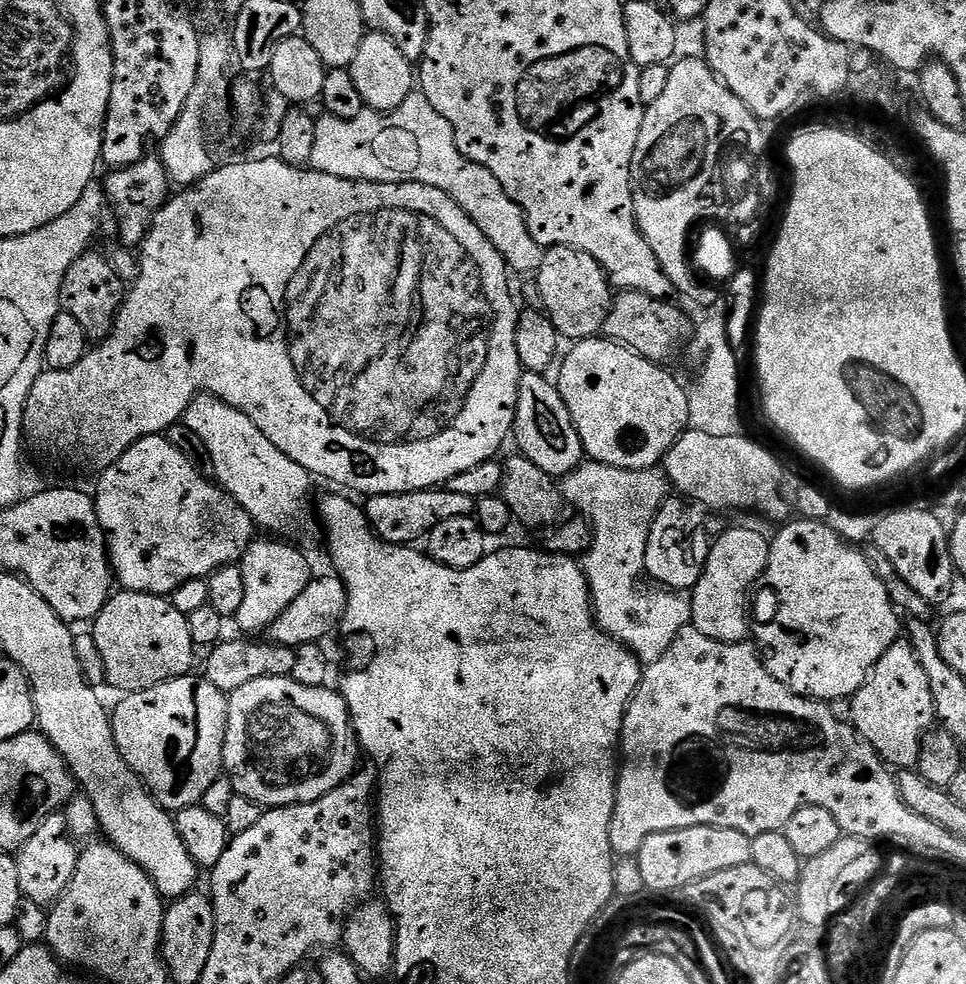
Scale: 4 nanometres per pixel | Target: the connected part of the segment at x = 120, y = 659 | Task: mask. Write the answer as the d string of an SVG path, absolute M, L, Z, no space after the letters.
M120 590L109 596L96 615L90 631L94 642L98 642L102 662L106 662L106 681L120 694L141 692L193 671L194 645L188 617L172 602L163 596Z

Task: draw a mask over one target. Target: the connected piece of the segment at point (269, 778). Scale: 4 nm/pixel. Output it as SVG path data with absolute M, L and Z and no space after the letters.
M275 676L274 678L257 678L256 681L234 690L228 696L228 729L224 739L224 767L223 775L232 783L237 796L250 798L250 802L259 804L261 809L285 808L295 804L309 804L342 786L357 771L356 752L358 753L358 741L356 730L352 726L352 716L348 712L348 704L339 691L332 686L315 688L314 686L302 686L291 676Z

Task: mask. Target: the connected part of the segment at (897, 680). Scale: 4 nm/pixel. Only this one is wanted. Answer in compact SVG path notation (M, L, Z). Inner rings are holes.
M901 638L893 642L890 650L878 658L867 682L851 697L850 703L852 727L885 764L896 770L912 770L919 765L920 744L937 718L930 682L926 682L926 670L922 670L911 640Z

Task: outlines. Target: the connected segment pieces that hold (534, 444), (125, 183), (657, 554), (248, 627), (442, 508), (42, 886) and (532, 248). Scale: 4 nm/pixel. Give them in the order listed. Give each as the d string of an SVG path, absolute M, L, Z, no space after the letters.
M524 372L520 377L520 385L518 386L518 406L516 407L516 426L514 429L514 444L518 447L519 455L525 456L530 462L534 462L534 466L538 466L538 470L546 470L546 474L550 474L553 478L563 478L570 475L578 467L579 464L585 463L586 457L584 454L584 447L578 438L578 430L574 426L574 422L570 418L570 410L566 410L566 402L562 402L562 394L560 389L556 387L551 379L547 380L547 375L538 372Z
M146 154L138 162L125 168L118 168L107 173L109 176L102 180L102 191L107 207L116 215L116 224L120 227L120 236L128 244L139 245L149 228L151 228L158 210L170 199L170 181L166 174L166 166L161 162L159 155Z
M676 496L664 501L663 506L653 516L644 551L645 573L662 583L659 585L675 592L688 592L696 587L711 548L709 536L694 526L682 503L684 502Z
M264 538L268 540L257 539L247 550L244 551L243 560L239 561L240 569L242 570L242 578L246 585L246 598L242 602L242 607L239 608L238 614L234 618L234 624L241 628L241 633L244 634L260 634L267 630L280 614L300 594L306 589L310 581L308 574L308 560L301 549L287 543L277 542L272 538Z
M441 486L435 490L423 492L397 492L385 496L369 496L363 509L373 532L381 540L391 544L412 546L417 543L416 539L419 536L420 539L427 537L434 526L442 522L450 522L450 518L472 516L476 510L476 501L466 494L454 494L447 486Z
M63 811L48 816L34 830L34 835L15 853L18 866L18 886L20 895L25 901L32 904L51 906L60 899L60 896L70 886L74 878L76 864L80 860L80 852L76 848L77 841L68 829L68 823Z
M413 90L406 98L406 102L402 102L402 106L398 106L393 112L387 114L365 110L353 120L334 118L327 114L321 115L321 117L316 120L311 171L330 174L334 178L343 180L369 180L371 184L434 186L450 198L454 198L454 202L458 202L458 206L462 206L462 210L466 210L466 214L474 222L474 226L478 226L478 230L482 230L482 234L486 234L486 238L490 238L494 250L498 250L498 254L502 254L504 263L513 273L535 274L542 266L542 258L546 250L538 242L534 242L534 237L530 235L530 226L526 226L524 211L508 197L506 190L502 190L502 182L498 182L498 178L494 178L494 174L490 174L490 170L470 162L464 157L462 150L458 150L450 122L446 122L446 118L442 118L442 114L438 114L438 110L434 110L434 106L430 106L430 102L425 98L423 92Z

